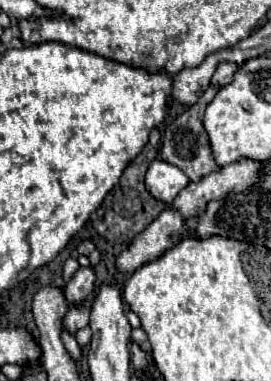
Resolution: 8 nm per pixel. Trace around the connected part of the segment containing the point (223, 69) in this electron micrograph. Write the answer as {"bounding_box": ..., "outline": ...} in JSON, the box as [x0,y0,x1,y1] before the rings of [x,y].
{"bounding_box":[211,64,237,88],"outline":[[[219,64],[213,78],[211,78],[211,84],[217,86],[217,88],[223,88],[231,82],[233,78],[233,72],[237,70],[237,64]]]}

